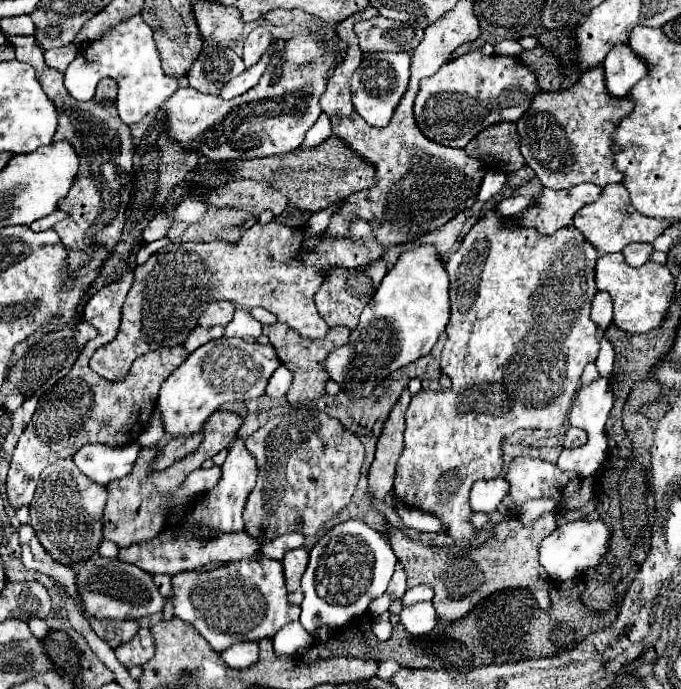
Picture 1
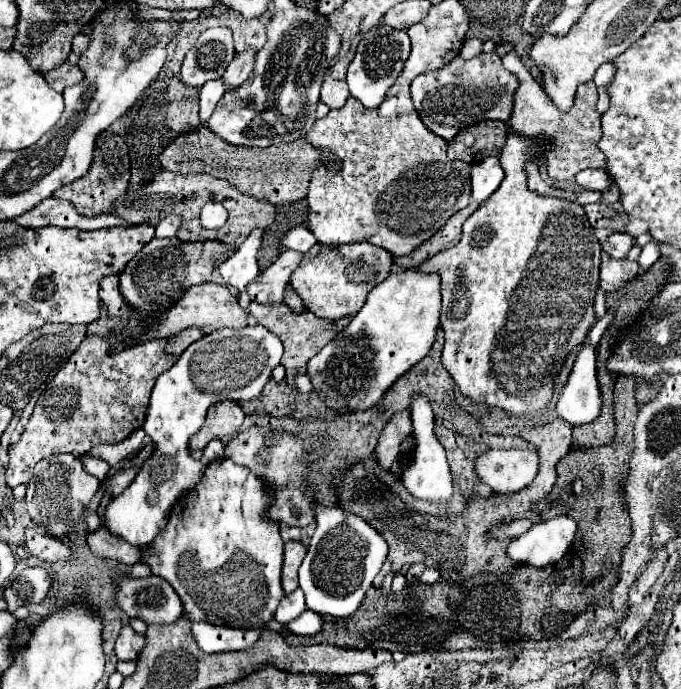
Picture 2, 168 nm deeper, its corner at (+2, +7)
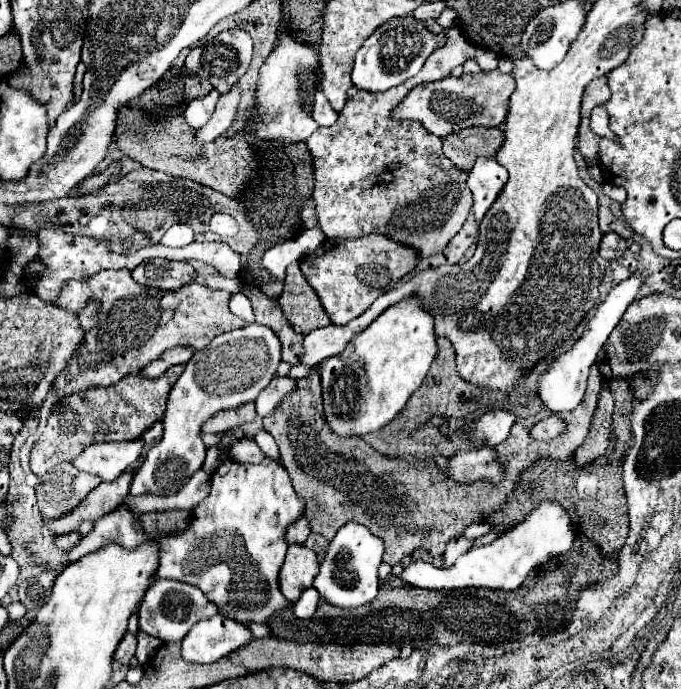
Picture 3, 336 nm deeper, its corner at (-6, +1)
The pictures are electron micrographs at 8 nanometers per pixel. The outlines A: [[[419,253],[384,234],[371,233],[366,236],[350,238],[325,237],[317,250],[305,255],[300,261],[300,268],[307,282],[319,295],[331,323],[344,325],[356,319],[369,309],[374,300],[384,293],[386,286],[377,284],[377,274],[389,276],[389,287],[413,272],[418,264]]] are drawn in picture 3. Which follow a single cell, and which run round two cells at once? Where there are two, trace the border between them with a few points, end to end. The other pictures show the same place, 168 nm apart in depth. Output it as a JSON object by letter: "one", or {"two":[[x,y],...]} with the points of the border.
{"A":"one"}

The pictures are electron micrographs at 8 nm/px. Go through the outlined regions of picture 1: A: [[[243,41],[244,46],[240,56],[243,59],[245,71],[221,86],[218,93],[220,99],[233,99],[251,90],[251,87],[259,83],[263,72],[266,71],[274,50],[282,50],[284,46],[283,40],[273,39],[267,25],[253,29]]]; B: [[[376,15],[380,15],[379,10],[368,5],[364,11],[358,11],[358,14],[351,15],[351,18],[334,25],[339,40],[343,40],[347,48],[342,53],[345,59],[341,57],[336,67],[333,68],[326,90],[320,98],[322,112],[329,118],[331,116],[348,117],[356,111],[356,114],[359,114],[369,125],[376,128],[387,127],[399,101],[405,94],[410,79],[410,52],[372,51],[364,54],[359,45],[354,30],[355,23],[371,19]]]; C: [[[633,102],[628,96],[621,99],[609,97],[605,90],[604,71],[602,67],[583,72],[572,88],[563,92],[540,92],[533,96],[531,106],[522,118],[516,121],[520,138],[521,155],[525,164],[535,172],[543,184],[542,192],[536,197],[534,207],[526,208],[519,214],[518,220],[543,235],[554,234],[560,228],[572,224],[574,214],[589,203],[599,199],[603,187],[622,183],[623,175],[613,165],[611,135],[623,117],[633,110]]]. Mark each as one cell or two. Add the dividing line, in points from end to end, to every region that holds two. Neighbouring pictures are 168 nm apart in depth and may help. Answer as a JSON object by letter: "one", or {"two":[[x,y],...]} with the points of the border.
{"A":{"two":[[274,40],[258,61],[245,70]]},"B":{"two":[[364,54],[349,81],[351,102],[354,110]]},"C":{"two":[[602,187],[594,182],[585,181],[569,188],[543,188]]}}

